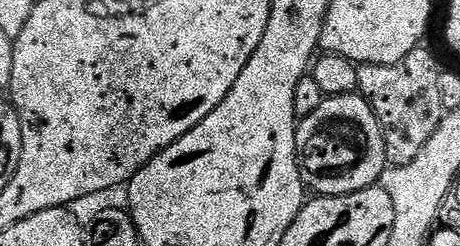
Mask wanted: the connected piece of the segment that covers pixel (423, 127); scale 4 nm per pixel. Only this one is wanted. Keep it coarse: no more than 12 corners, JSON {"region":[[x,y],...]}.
{"region":[[426,47],[358,65],[385,160],[406,165],[444,119],[443,65]]}

